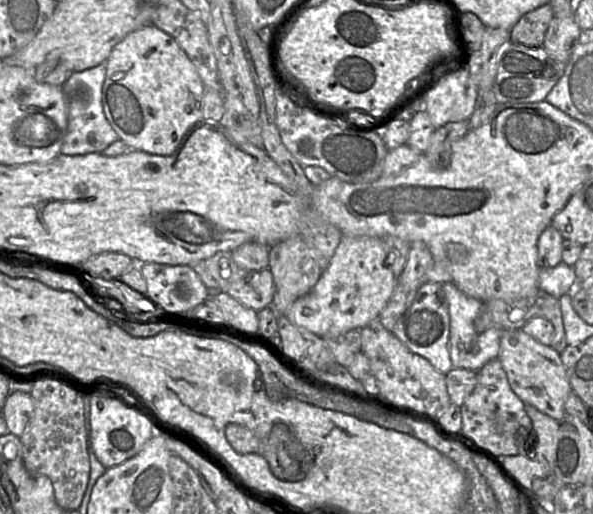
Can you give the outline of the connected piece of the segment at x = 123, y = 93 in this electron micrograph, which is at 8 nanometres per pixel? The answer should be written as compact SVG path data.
M146 25L116 44L105 63L102 105L106 119L119 139L131 150L158 156L172 155L191 128L203 120L204 85L187 54L172 36L154 25Z

